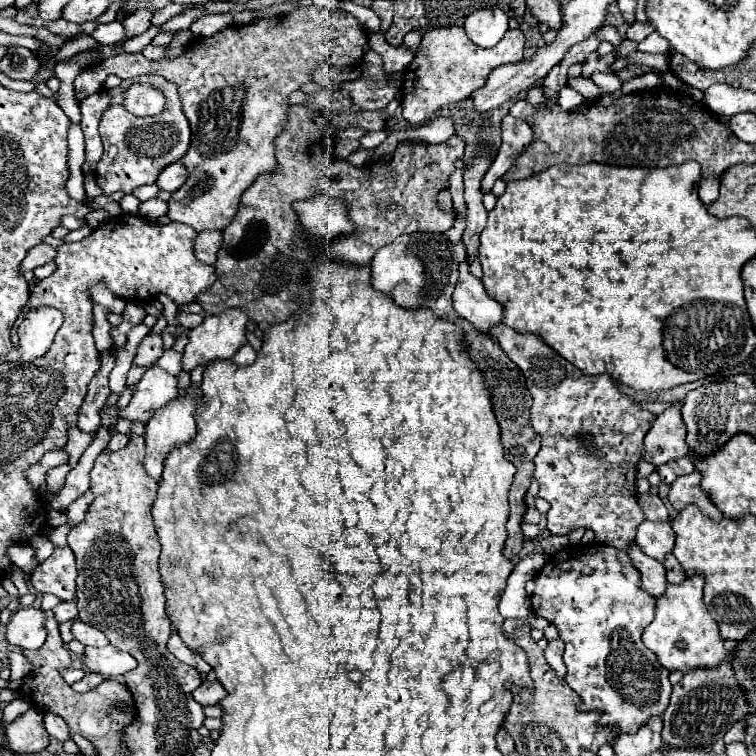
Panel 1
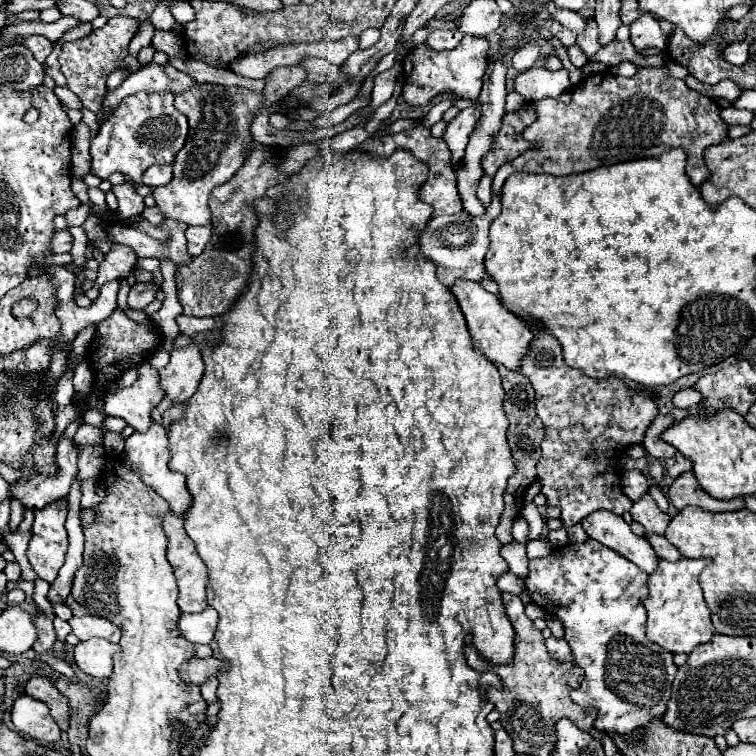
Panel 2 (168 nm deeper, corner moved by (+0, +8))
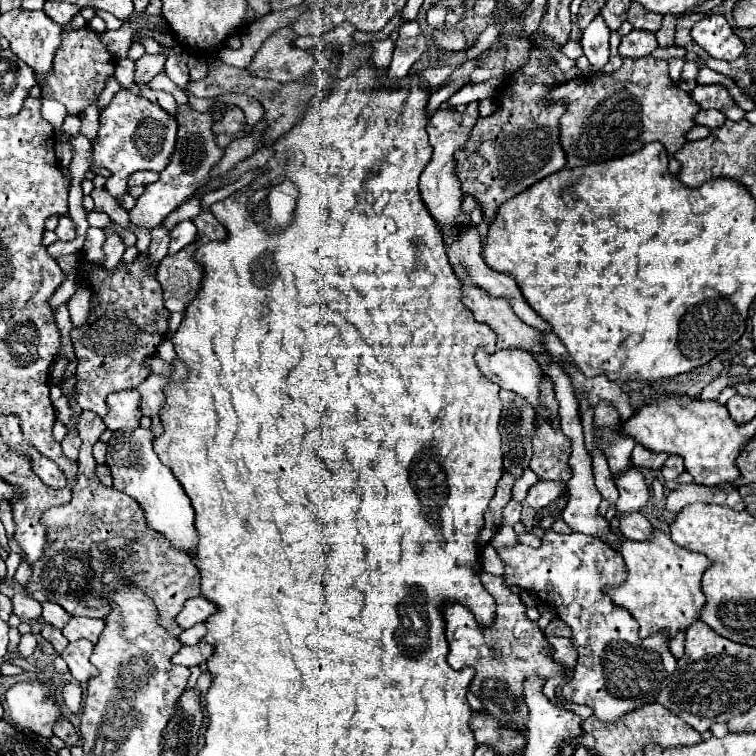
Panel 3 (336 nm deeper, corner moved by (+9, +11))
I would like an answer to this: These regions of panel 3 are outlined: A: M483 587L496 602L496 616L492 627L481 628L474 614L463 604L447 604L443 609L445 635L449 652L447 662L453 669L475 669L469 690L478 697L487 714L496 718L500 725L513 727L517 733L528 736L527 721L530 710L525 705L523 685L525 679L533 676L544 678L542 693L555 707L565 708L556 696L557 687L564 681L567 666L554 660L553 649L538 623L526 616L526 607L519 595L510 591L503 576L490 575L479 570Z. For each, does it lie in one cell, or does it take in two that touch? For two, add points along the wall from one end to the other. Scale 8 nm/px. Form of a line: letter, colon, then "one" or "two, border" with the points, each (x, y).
A: one

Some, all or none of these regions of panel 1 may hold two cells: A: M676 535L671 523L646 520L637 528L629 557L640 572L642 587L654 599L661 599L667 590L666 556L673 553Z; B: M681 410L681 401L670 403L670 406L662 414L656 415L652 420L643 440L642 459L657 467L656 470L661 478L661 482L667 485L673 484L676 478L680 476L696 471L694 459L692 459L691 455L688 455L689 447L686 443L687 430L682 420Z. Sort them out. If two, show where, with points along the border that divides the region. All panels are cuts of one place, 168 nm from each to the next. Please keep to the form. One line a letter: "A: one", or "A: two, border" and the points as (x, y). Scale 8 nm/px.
A: two, border (634, 544), (647, 555), (663, 563)
B: two, border (687, 455), (682, 455), (657, 467)

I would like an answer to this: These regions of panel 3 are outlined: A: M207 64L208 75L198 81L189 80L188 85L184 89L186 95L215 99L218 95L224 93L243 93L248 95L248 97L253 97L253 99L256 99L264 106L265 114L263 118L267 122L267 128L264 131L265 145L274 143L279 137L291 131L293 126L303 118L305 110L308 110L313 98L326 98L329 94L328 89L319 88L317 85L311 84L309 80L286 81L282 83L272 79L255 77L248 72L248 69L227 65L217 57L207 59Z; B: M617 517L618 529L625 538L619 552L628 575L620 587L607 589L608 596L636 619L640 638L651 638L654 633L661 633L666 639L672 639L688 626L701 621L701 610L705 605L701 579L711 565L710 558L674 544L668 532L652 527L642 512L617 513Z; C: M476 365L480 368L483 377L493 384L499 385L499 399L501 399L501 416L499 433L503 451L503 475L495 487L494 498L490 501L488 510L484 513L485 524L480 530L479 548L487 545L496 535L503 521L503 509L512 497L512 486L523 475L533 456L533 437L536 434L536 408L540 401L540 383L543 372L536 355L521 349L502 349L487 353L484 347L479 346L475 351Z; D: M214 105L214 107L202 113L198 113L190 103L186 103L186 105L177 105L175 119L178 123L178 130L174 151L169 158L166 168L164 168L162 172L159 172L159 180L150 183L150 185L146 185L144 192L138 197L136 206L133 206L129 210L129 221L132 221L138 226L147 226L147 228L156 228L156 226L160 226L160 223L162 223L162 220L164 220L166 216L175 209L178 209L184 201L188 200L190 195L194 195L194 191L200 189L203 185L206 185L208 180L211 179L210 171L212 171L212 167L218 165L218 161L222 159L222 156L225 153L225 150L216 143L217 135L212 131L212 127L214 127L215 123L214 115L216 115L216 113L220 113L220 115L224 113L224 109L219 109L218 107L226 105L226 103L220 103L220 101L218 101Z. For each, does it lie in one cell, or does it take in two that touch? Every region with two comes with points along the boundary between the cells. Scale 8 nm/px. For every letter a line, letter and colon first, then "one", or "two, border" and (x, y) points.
A: one
B: two, border (655, 529), (645, 540), (625, 538)
C: two, border (501, 389), (505, 388), (515, 392), (535, 408)
D: one

